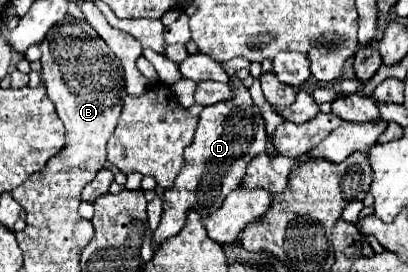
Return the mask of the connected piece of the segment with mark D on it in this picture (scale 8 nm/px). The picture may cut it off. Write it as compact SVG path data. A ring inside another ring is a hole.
M230 76L230 86L234 86L234 100L204 106L204 110L200 112L194 142L184 152L182 172L176 176L174 188L164 190L164 214L160 226L154 232L156 244L182 230L186 222L186 210L196 208L202 214L210 214L212 210L216 210L222 200L234 188L238 188L242 174L246 174L246 168L250 166L250 160L266 150L264 120L248 88L236 76Z

